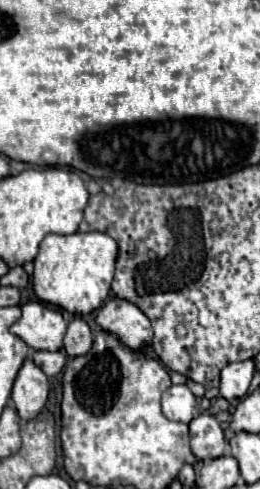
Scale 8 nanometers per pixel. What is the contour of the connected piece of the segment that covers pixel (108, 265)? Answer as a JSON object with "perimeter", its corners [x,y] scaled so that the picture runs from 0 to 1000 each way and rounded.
{"perimeter":[[[281,476],[281,481],[181,481],[135,526],[127,550],[127,595],[135,603],[196,624],[219,624],[265,640],[335,644],[381,632],[427,595],[442,558],[442,534],[458,501],[404,476]]]}

